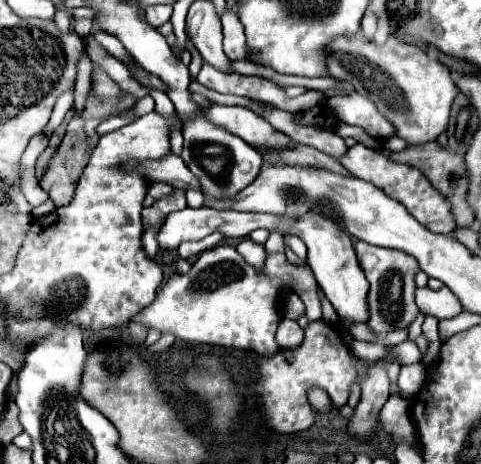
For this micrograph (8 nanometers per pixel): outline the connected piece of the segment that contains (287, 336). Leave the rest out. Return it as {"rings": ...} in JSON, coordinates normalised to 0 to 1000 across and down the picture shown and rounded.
{"rings":[[[590,685],[582,694],[582,703],[578,703],[578,716],[574,716],[578,746],[590,750],[590,754],[599,754],[599,750],[624,746],[628,733],[632,733],[632,711],[620,703],[620,694]]]}

